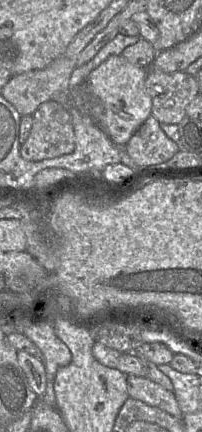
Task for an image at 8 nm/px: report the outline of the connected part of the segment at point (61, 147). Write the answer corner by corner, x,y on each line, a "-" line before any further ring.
55,100
42,103
33,114
33,125
20,154
28,161
42,161
70,154
75,149
75,133
69,111

